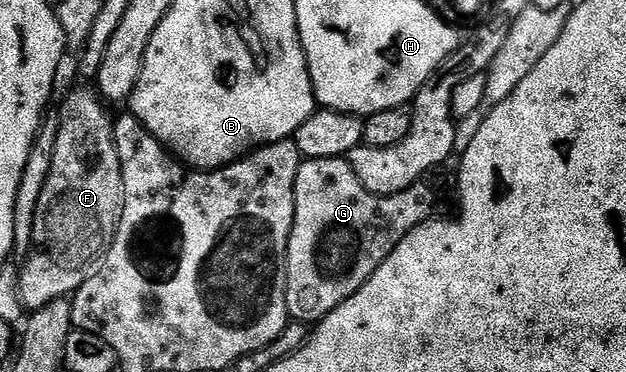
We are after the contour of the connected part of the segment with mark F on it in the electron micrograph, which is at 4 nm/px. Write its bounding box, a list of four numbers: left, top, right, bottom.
[18,87,124,310]

